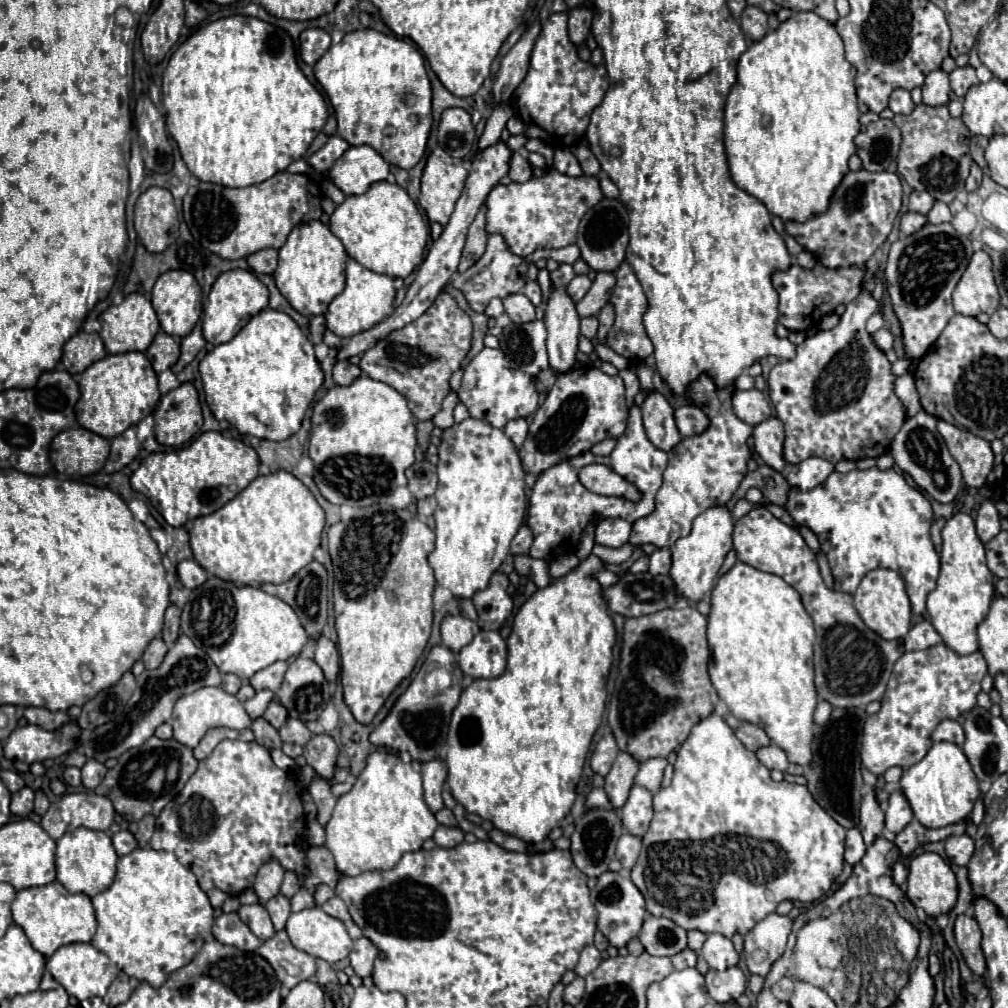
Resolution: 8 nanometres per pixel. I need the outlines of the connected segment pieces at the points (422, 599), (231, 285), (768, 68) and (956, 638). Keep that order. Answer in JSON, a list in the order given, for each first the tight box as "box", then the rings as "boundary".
[{"box":[327,503,435,725],"boundary":[[[377,503],[369,509],[371,513],[365,519],[335,523],[327,531],[329,555],[335,571],[333,609],[338,635],[340,679],[345,703],[355,719],[363,725],[373,721],[385,699],[413,671],[419,655],[423,653],[432,631],[434,616],[431,597],[435,589],[434,573],[427,563],[427,555],[435,545],[433,529],[411,511],[395,509],[389,503]]]},{"box":[203,269,269,345],"boundary":[[[245,269],[225,271],[213,283],[205,309],[203,309],[205,341],[211,345],[221,345],[221,343],[231,341],[241,331],[241,327],[245,327],[249,323],[251,317],[255,317],[263,307],[267,307],[267,303],[269,303],[269,291],[251,271],[245,271]]]},{"box":[723,13,859,223],"boundary":[[[793,13],[785,23],[779,25],[777,31],[769,31],[761,41],[753,43],[739,59],[737,85],[731,89],[725,103],[723,141],[725,151],[727,151],[729,171],[731,171],[735,185],[739,189],[743,189],[745,193],[753,195],[755,199],[759,199],[769,209],[771,215],[777,215],[783,221],[795,219],[797,223],[805,223],[807,219],[811,219],[811,215],[819,215],[819,213],[827,211],[831,191],[835,191],[835,187],[839,185],[839,179],[843,179],[843,175],[849,171],[847,161],[857,149],[853,139],[859,133],[859,109],[857,109],[857,97],[855,97],[855,83],[853,81],[855,81],[855,69],[845,59],[841,37],[837,35],[833,23],[821,19],[815,13]]]},{"box":[927,513,995,655],"boundary":[[[955,513],[947,519],[941,531],[940,573],[935,591],[927,597],[927,611],[933,627],[943,637],[943,643],[959,655],[969,655],[979,649],[977,625],[989,611],[995,595],[995,577],[987,569],[985,547],[975,533],[975,521],[967,513]]]}]

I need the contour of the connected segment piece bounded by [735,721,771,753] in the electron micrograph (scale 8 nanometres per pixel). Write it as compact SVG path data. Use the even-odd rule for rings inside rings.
M747 721L735 729L735 735L753 753L757 753L761 747L771 745L771 739L767 739L767 733L761 727L755 727L753 723L747 723Z

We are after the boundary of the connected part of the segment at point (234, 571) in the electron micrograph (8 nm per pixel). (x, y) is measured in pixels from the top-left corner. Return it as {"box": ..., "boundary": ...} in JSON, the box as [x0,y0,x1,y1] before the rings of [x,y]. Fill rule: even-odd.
{"box":[187,471,325,587],"boundary":[[[275,471],[271,475],[259,475],[249,483],[235,499],[217,509],[211,515],[193,519],[187,525],[191,537],[191,551],[195,561],[211,575],[227,579],[237,587],[263,585],[263,583],[285,583],[299,569],[313,561],[313,551],[321,543],[321,533],[325,527],[325,513],[311,495],[311,491],[291,473]]]}

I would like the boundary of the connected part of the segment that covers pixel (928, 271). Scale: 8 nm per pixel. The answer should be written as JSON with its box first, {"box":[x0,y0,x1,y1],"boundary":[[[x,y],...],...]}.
{"box":[885,223,971,359],"boundary":[[[925,223],[915,235],[891,245],[885,269],[887,291],[903,327],[903,343],[909,359],[923,357],[955,315],[951,293],[967,269],[971,255],[971,239],[957,233],[951,223]]]}

